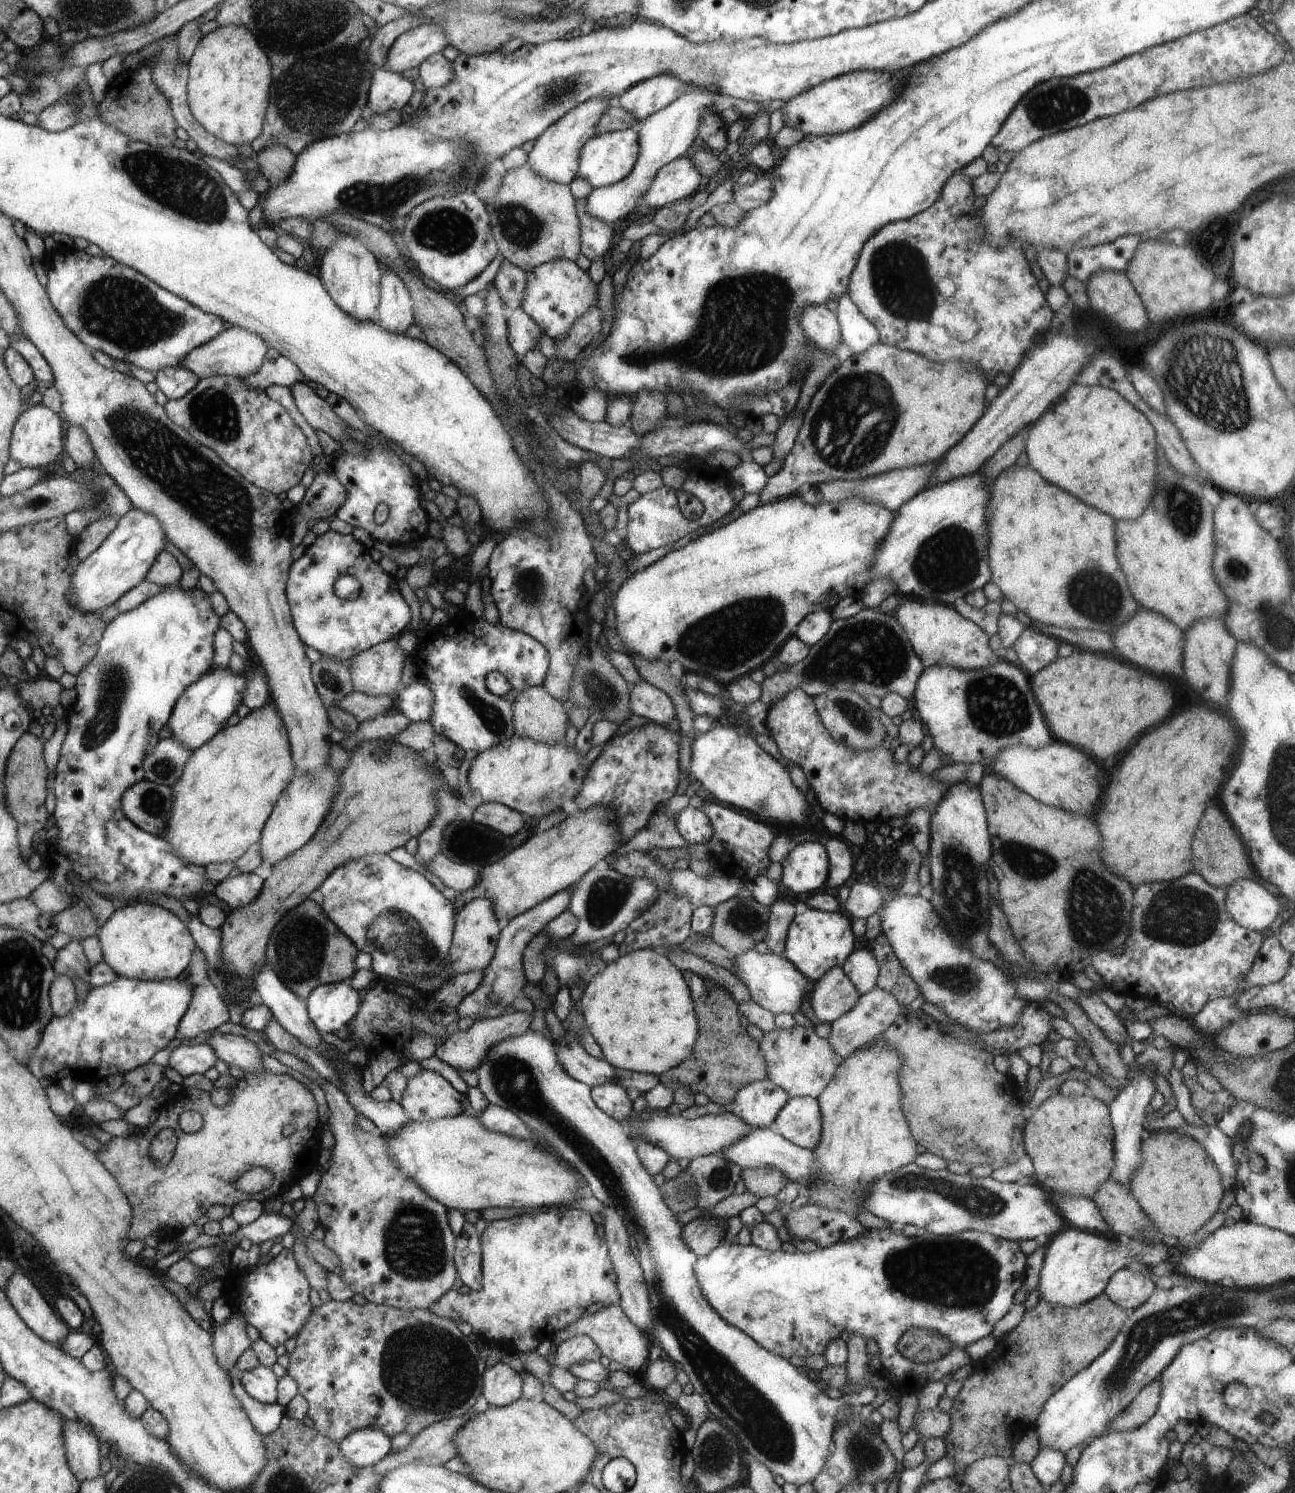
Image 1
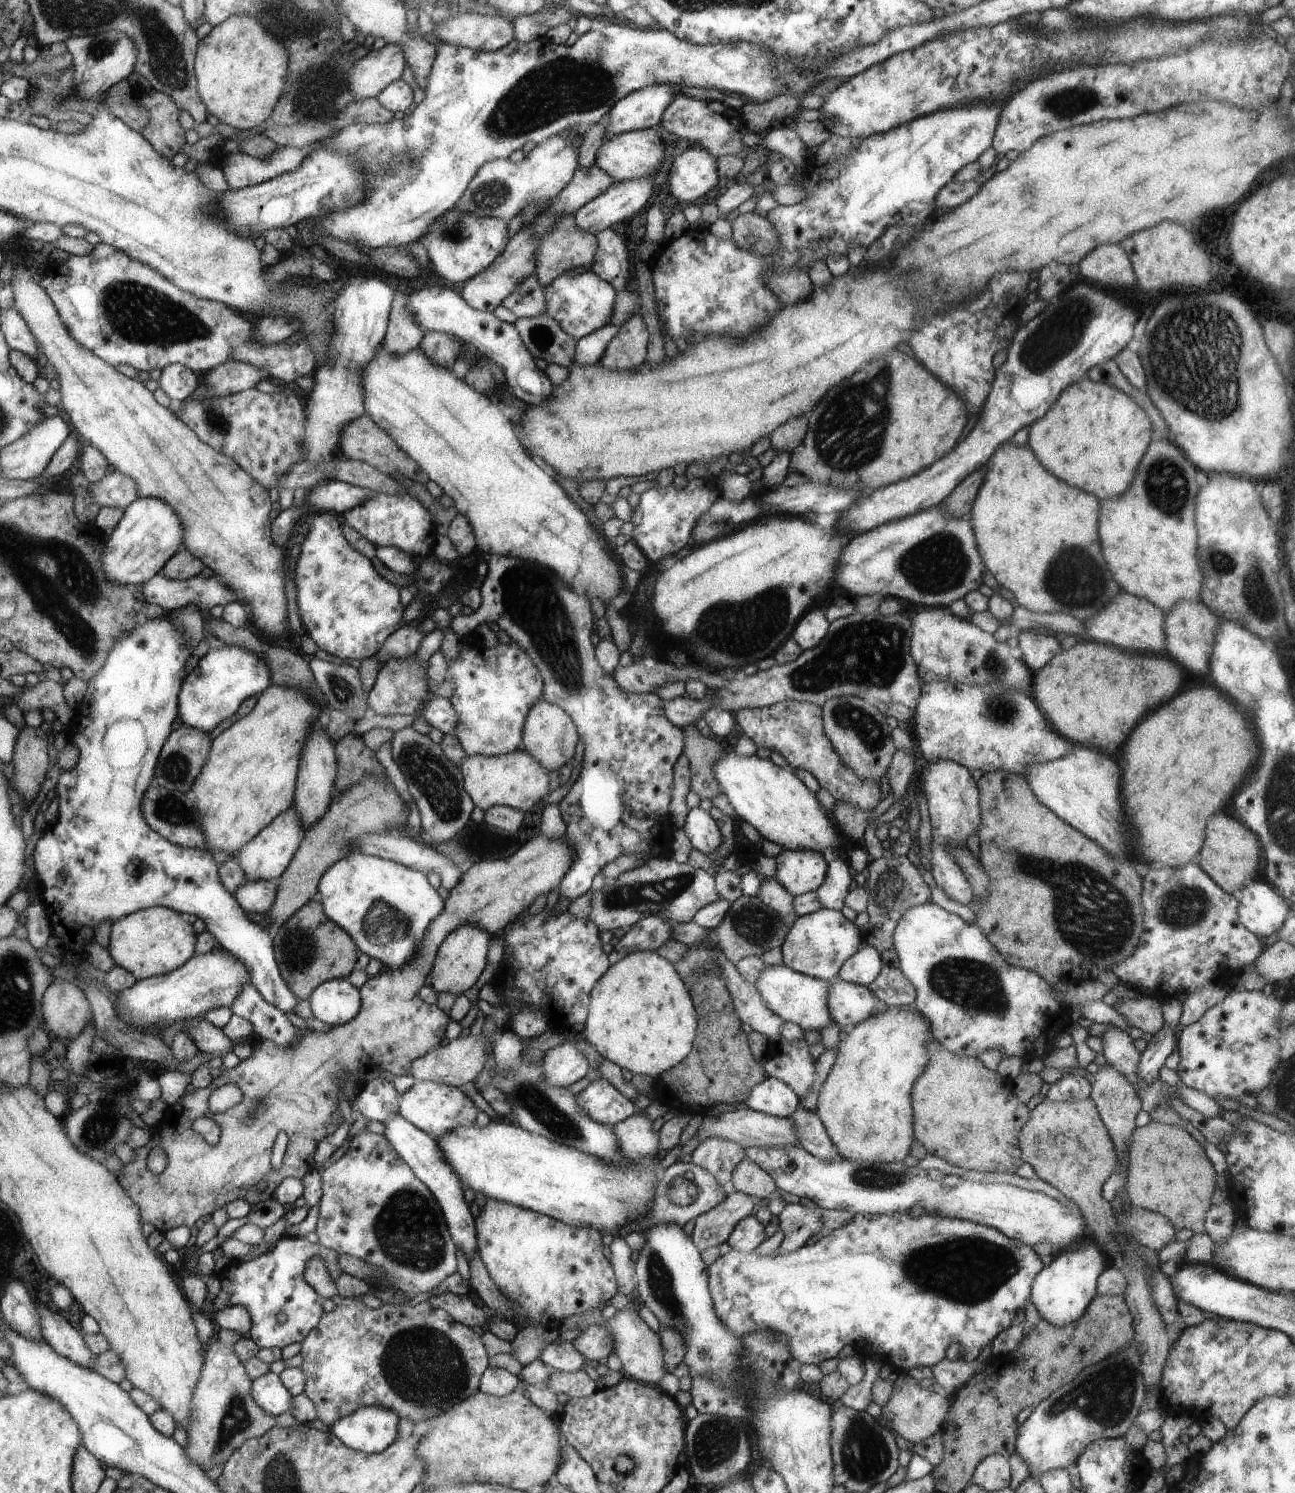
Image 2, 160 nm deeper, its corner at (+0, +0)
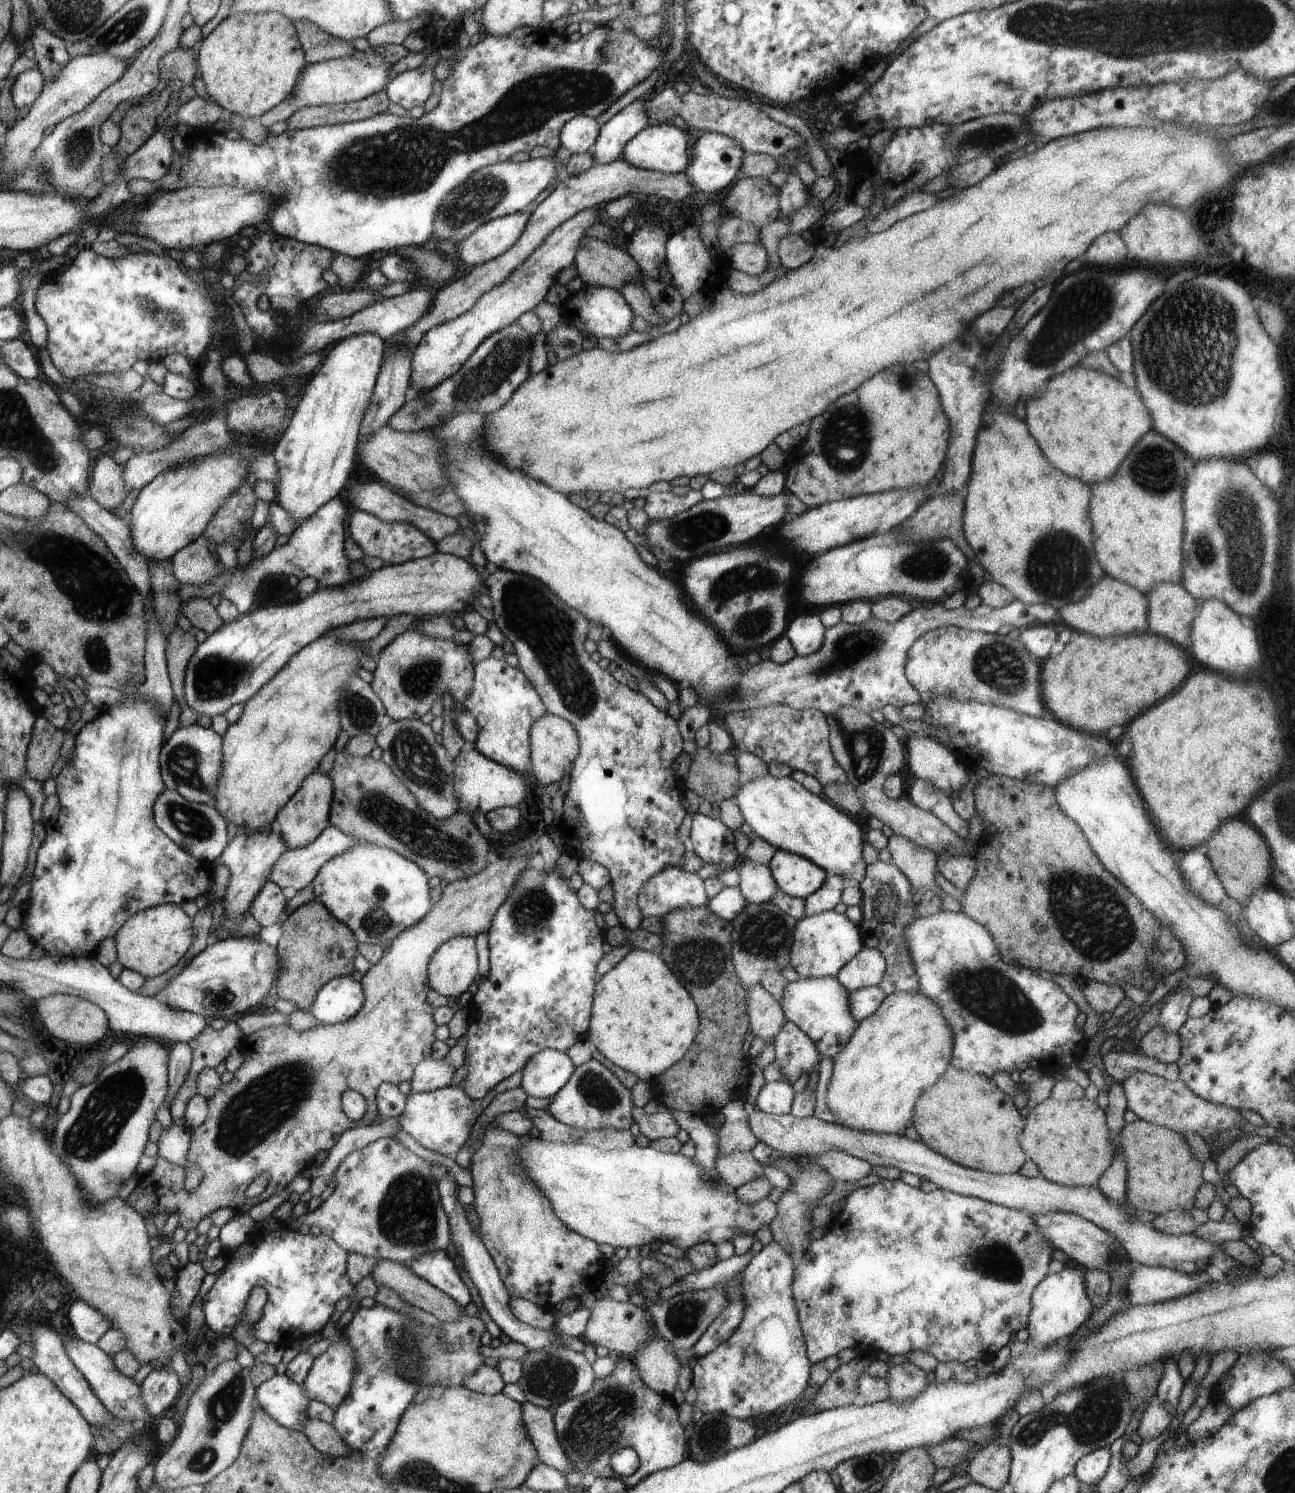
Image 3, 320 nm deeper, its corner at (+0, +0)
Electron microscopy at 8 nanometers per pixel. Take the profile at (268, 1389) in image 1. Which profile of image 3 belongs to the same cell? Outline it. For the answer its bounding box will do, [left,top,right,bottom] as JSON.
[256,1375,310,1433]

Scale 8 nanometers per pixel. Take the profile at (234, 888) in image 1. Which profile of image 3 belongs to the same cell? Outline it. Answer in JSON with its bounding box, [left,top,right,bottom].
[249,880,286,927]

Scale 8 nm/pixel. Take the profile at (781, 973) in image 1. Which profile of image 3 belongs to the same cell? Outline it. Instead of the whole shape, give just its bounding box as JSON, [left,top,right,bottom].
[780,977,859,1062]

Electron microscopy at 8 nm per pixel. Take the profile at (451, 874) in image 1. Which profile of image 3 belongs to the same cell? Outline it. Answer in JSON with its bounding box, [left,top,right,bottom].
[269,824,366,890]

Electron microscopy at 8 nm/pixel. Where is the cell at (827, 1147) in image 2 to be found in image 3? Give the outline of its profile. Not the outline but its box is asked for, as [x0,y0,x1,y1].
[815,1151,873,1182]

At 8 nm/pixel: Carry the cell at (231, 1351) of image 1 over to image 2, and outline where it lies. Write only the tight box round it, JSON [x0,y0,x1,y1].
[183,1336,304,1475]

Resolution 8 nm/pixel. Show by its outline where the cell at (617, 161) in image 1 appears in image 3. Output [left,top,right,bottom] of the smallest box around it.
[621,122,698,173]

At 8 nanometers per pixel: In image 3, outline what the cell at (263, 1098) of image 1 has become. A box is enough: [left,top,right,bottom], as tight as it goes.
[127,855,540,1230]

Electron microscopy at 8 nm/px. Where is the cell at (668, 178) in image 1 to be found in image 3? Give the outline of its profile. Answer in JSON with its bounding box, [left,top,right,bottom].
[685,132,745,194]

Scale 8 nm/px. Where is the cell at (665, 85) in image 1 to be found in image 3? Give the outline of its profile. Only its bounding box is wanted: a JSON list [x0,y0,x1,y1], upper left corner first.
[589,98,651,165]

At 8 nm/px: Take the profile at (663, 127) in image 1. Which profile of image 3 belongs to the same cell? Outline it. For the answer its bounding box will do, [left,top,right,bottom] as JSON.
[410,209,596,395]

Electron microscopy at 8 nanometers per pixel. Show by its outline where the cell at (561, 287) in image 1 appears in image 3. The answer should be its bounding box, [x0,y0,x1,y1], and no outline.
[561,286,633,338]

